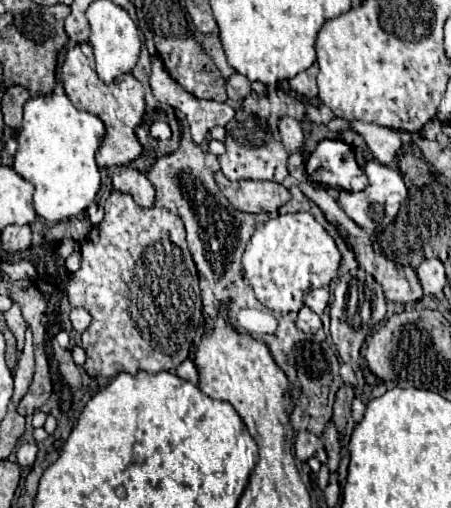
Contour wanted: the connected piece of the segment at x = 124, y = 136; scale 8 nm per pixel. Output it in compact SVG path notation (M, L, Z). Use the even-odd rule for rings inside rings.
M84 42L84 44L76 44L72 50L66 52L66 58L64 58L64 64L62 64L62 86L64 86L66 96L70 98L70 102L78 110L86 110L86 112L96 114L106 126L104 142L96 152L96 162L98 162L100 168L122 166L122 164L132 162L134 158L140 156L142 146L140 146L134 130L142 122L146 104L144 104L144 88L130 72L120 76L120 80L116 80L116 82L104 84L96 76L92 44Z

